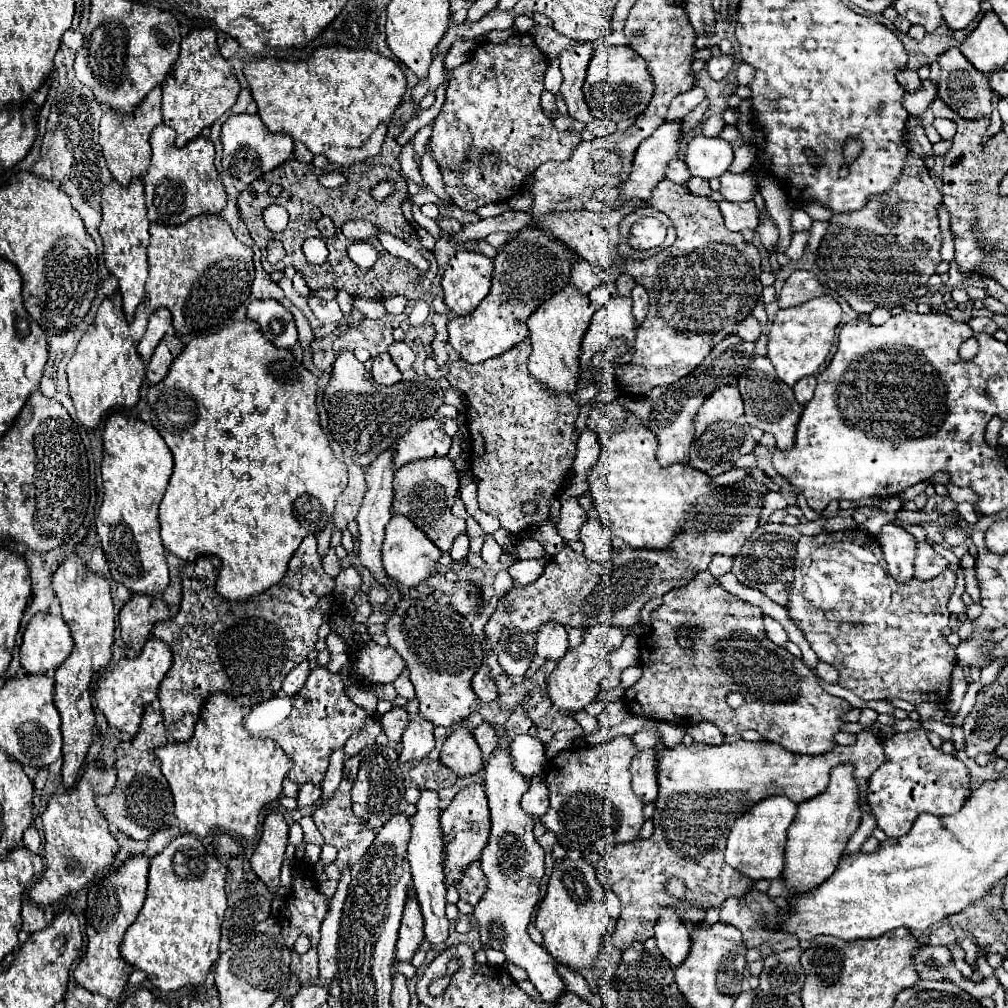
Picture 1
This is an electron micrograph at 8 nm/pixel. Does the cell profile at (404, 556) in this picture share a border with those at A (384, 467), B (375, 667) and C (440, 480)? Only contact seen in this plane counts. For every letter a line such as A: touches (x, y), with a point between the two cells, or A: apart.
A: touches (381, 554)
B: apart
C: touches (419, 528)

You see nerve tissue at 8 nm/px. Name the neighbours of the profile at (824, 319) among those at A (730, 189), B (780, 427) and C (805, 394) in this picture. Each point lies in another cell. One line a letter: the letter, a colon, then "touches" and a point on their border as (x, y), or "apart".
A: apart
B: touches (777, 374)
C: touches (802, 378)

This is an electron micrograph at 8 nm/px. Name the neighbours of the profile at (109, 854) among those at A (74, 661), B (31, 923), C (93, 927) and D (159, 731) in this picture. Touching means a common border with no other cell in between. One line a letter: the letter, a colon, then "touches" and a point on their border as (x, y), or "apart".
A: touches (77, 779)
B: touches (35, 903)
C: touches (102, 873)
D: touches (106, 795)

